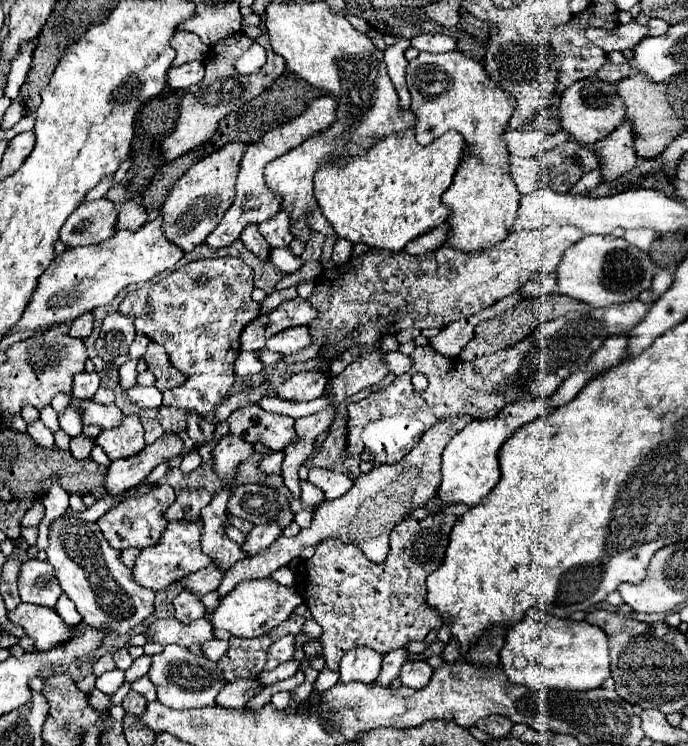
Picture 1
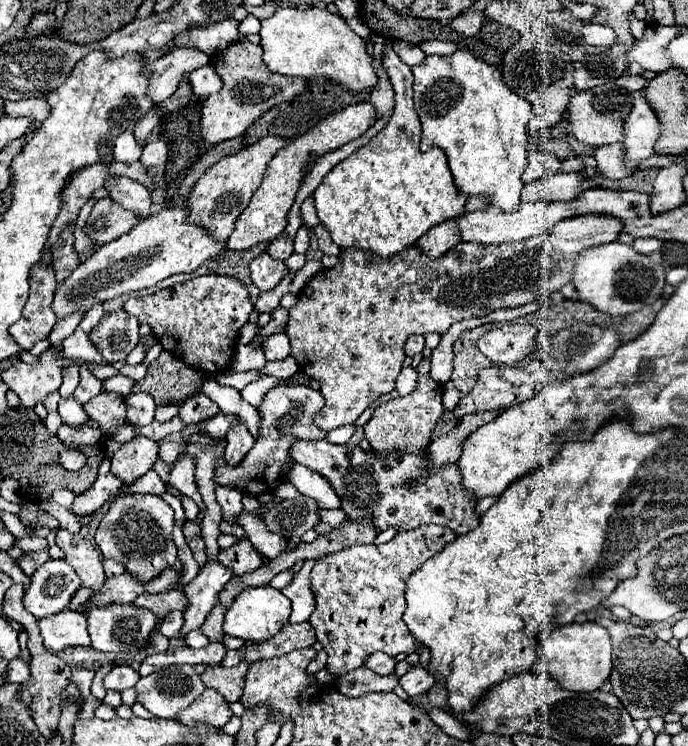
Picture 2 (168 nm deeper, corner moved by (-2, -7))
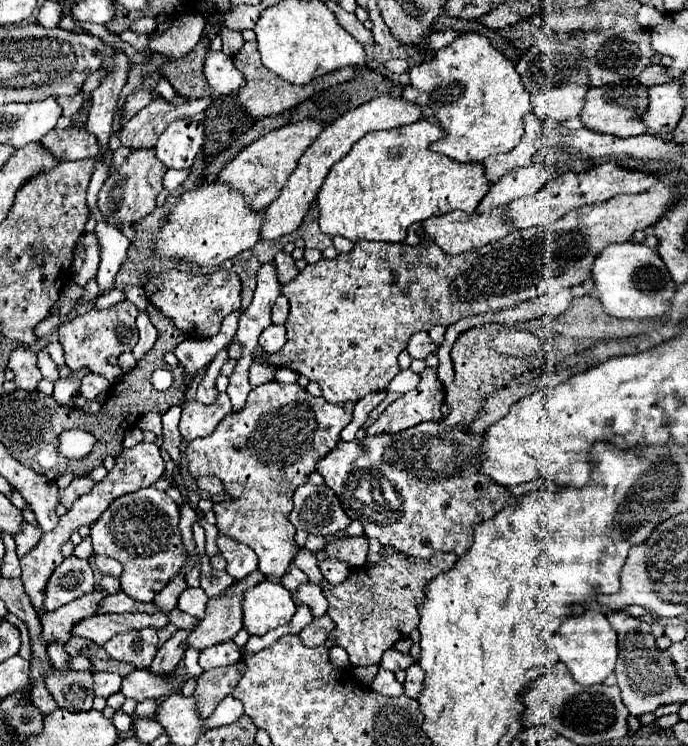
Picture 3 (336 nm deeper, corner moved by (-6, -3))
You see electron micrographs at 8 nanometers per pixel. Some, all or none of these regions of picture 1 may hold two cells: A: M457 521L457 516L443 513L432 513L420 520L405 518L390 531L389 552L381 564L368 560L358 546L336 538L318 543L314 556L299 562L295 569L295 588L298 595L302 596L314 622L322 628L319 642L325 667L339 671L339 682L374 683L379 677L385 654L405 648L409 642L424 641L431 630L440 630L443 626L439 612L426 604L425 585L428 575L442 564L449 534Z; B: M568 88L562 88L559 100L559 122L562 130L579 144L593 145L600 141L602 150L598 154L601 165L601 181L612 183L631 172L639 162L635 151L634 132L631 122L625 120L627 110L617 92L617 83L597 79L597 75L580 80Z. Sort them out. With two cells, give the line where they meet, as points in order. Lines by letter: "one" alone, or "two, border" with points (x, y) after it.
A: two, border (383, 655), (379, 651), (365, 645), (353, 647), (341, 658), (339, 670)
B: two, border (624, 118), (612, 131), (600, 141)

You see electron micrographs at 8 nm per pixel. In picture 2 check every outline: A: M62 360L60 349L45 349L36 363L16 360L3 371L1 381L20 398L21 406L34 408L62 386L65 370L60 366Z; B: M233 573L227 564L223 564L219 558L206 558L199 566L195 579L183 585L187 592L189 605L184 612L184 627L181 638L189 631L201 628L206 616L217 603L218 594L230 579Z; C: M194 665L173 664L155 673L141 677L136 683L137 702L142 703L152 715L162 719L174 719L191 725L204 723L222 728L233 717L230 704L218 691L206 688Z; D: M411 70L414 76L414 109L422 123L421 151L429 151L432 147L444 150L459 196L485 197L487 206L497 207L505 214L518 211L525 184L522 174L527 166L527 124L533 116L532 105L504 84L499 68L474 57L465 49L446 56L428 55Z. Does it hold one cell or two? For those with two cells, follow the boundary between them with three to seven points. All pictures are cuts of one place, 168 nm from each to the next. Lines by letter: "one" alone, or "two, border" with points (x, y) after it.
A: one
B: one
C: two, border (206, 688), (192, 703), (177, 719)
D: one

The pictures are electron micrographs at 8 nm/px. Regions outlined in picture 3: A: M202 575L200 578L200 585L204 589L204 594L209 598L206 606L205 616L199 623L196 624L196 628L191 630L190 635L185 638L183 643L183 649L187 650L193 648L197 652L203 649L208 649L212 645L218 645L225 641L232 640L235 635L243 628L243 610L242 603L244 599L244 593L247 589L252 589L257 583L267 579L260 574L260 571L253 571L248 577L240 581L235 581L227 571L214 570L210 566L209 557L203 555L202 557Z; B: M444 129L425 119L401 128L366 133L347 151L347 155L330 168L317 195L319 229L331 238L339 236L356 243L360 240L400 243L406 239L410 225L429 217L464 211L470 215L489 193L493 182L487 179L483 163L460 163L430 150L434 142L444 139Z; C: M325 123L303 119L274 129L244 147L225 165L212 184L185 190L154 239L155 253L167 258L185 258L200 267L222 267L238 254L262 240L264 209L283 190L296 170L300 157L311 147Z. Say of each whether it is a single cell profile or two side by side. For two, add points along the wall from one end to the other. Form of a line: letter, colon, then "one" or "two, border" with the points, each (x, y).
A: two, border (235, 581), (225, 593), (209, 599)
B: one
C: two, border (216, 181), (222, 181), (234, 187), (251, 207), (263, 210)

